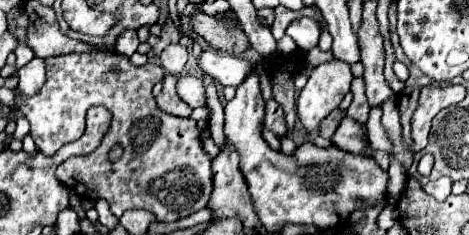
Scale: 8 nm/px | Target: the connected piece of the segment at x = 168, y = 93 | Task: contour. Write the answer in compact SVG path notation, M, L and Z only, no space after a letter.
M166 74L162 84L164 84L164 88L162 88L160 96L156 98L158 106L168 114L180 116L180 118L188 118L192 114L192 108L178 98L178 94L176 94L176 78Z

